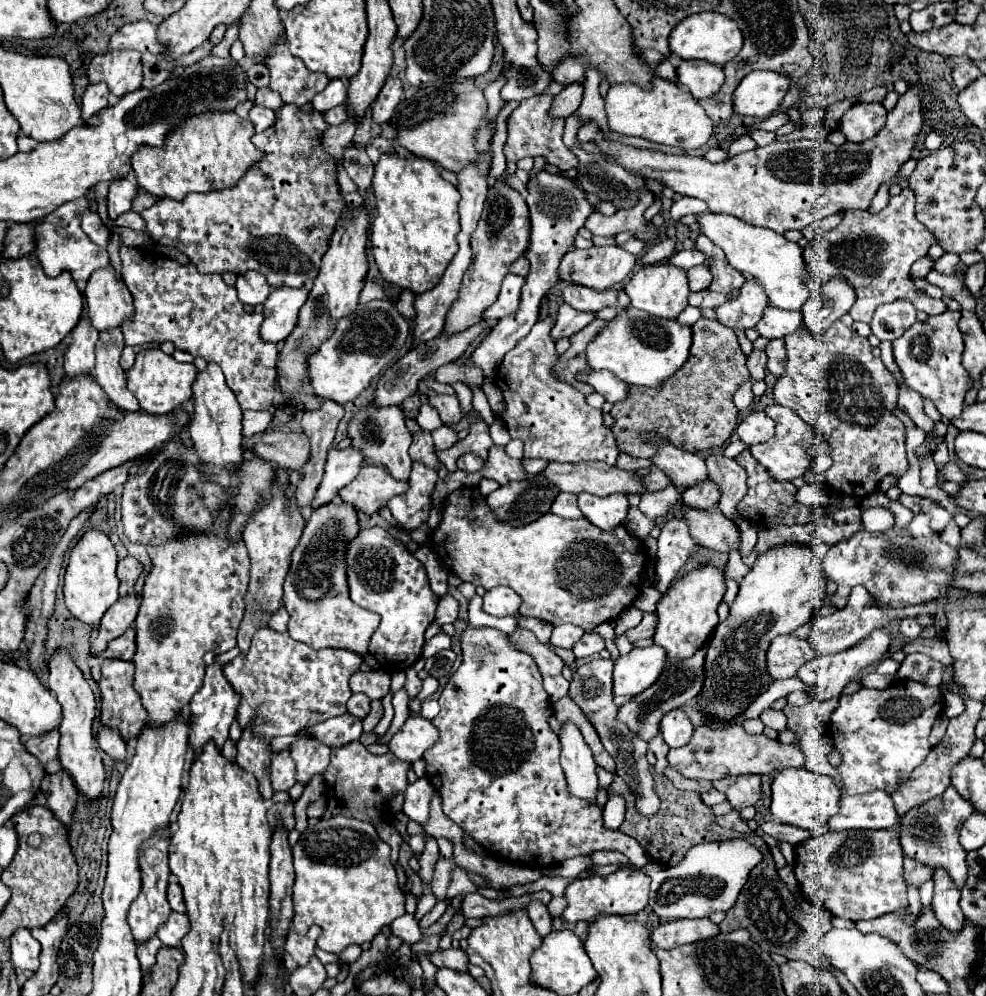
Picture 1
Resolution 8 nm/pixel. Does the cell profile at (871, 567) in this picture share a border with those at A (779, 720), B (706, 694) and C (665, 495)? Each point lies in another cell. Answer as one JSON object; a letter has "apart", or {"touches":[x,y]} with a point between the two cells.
{"A":"apart","B":{"touches":[823,569]},"C":"apart"}

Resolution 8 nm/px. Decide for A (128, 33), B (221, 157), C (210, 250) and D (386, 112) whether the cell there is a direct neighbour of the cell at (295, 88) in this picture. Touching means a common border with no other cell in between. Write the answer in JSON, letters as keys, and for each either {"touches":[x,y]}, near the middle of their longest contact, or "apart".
{"A":"apart","B":"apart","C":{"touches":[294,104]},"D":"apart"}

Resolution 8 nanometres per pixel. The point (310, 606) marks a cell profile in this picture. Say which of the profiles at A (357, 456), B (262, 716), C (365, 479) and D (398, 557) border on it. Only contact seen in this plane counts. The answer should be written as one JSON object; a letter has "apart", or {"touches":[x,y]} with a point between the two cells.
{"A":{"touches":[322,505]},"B":{"touches":[322,648]},"C":{"touches":[350,503]},"D":{"touches":[351,598]}}

